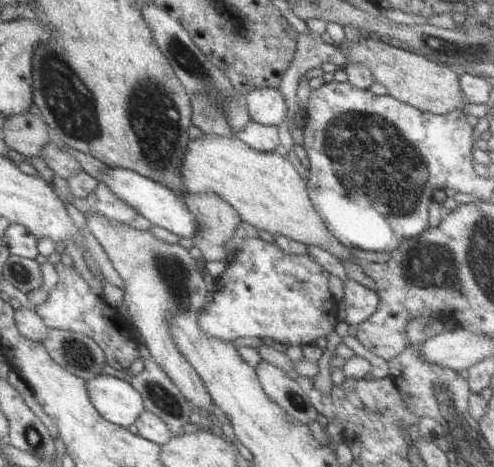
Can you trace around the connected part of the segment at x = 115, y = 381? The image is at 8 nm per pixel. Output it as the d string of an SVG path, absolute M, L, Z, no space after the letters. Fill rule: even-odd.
M101 374L84 383L92 408L111 424L127 428L144 411L141 396L125 380Z

